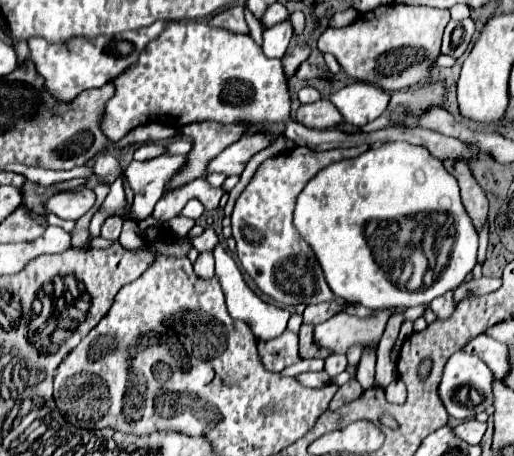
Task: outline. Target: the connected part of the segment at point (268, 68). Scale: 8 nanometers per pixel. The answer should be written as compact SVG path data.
M180 21L170 25L162 37L150 41L148 49L140 53L138 61L116 77L116 95L106 103L102 129L112 143L124 137L130 129L144 123L164 123L170 127L184 127L194 121L220 119L220 123L284 123L284 135L296 145L306 145L314 151L334 147L354 147L380 141L410 141L424 145L438 159L468 159L470 151L462 141L440 135L422 127L406 127L390 123L372 133L344 133L340 129L314 131L302 127L290 115L290 91L282 71L280 59L266 59L260 45L250 35L236 35L232 31L212 27L198 21Z

